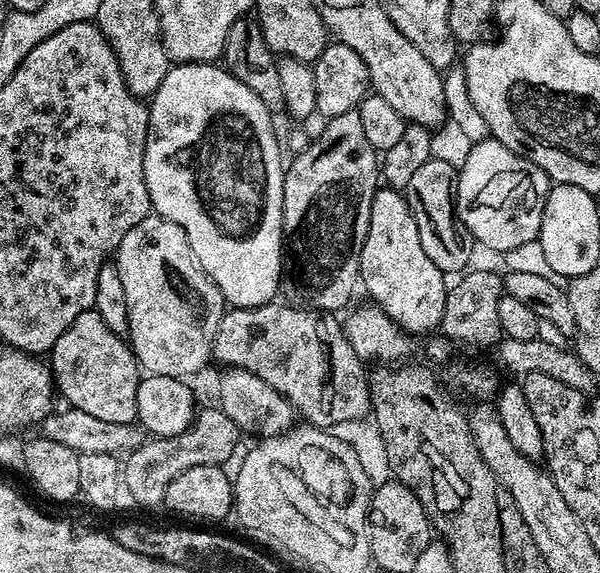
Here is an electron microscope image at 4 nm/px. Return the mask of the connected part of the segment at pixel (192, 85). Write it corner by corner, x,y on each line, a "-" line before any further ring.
199,61
198,63
176,63
169,68
166,79
162,79
162,87
153,93
148,105
148,138
144,152
144,174
146,175
146,191
150,191
152,207
157,217
170,219
170,223
178,223
182,231
186,231
186,239
190,239
190,247
194,251
197,263
205,275
220,288
225,302
237,309
253,309
259,305
269,304
272,297
282,289
282,270
286,265
286,238
282,223
282,187
284,186
285,158
280,158
282,145
276,142
276,129
272,126
273,114
233,73
216,63

